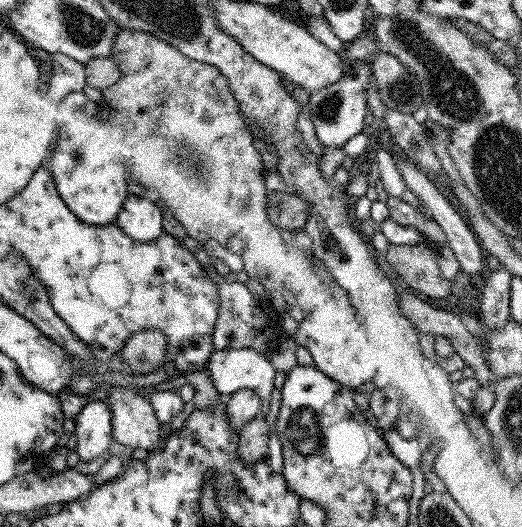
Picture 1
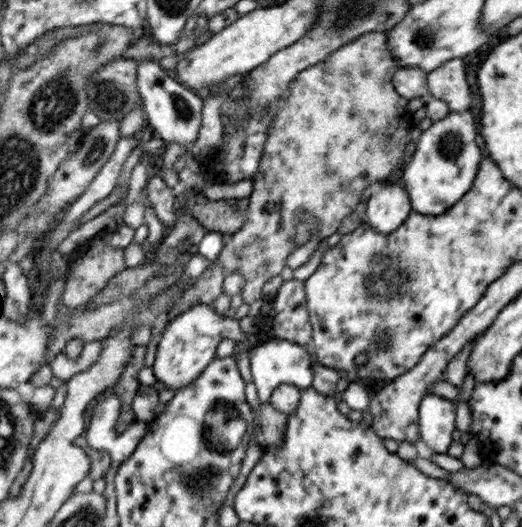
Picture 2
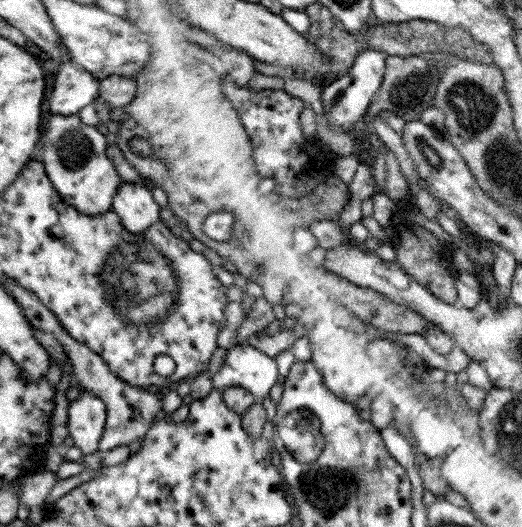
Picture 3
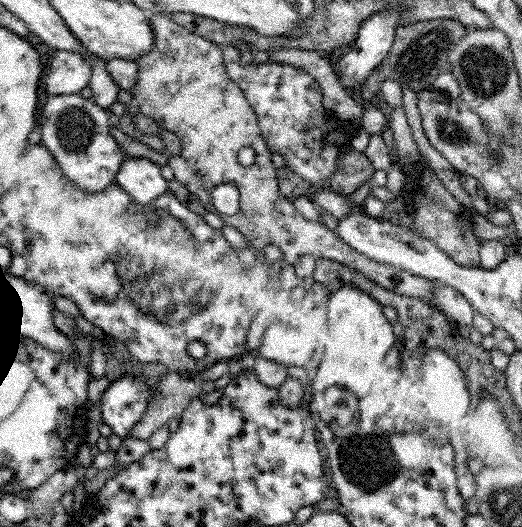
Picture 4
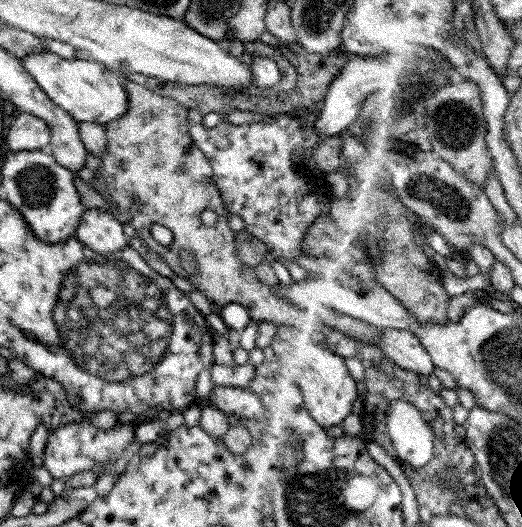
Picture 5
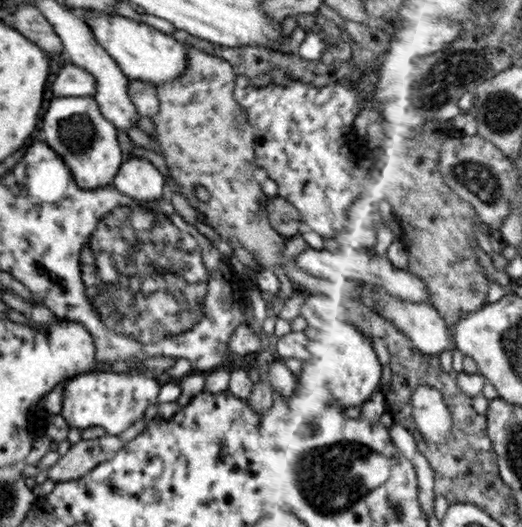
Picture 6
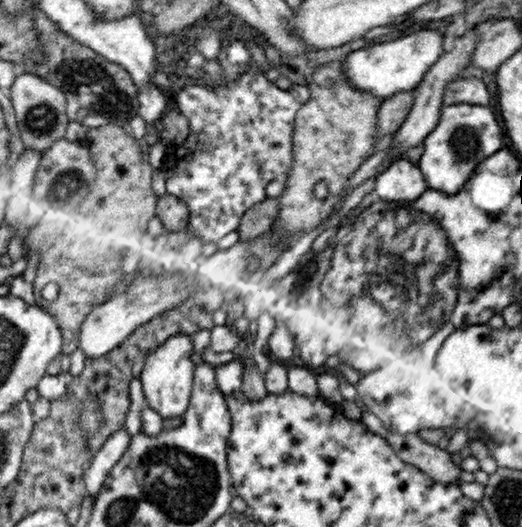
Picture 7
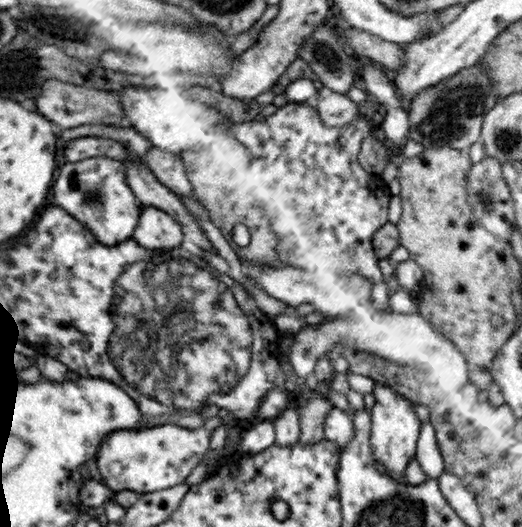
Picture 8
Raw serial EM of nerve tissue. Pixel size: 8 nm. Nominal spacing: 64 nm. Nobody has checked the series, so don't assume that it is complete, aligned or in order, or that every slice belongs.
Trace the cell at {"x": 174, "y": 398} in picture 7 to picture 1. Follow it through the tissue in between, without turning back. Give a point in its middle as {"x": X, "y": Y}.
{"x": 340, "y": 346}

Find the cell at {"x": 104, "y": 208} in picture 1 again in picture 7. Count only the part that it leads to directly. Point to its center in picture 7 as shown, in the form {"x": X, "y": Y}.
{"x": 466, "y": 133}

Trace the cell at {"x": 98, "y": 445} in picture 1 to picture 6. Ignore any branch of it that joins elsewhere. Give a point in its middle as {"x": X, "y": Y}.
{"x": 111, "y": 400}

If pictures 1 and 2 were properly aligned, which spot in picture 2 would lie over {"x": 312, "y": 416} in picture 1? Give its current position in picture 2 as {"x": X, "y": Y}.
{"x": 216, "y": 410}

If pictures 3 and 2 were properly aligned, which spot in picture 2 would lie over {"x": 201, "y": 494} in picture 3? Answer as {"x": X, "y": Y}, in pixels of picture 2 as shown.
{"x": 324, "y": 489}

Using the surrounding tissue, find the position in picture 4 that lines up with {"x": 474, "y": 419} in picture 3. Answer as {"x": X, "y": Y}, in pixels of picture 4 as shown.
{"x": 504, "y": 380}

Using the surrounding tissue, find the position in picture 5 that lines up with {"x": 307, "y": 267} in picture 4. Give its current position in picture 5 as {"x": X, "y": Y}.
{"x": 267, "y": 329}

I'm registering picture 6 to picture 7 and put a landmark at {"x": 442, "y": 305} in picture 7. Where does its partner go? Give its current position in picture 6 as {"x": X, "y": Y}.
{"x": 93, "y": 296}

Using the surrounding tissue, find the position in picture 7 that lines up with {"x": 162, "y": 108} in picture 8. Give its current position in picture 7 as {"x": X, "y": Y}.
{"x": 393, "y": 59}

